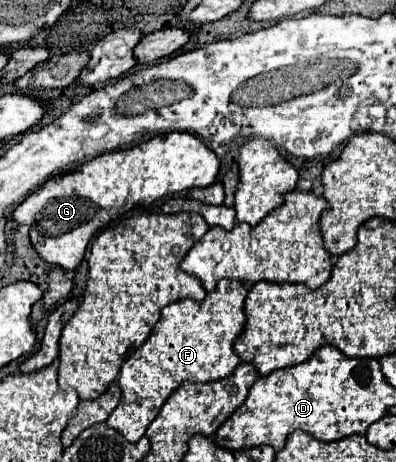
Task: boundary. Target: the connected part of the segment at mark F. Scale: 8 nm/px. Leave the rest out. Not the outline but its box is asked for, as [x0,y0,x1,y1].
[106,280,248,442]

